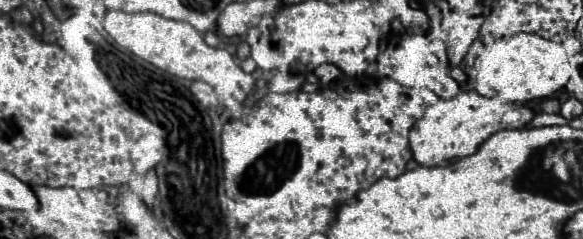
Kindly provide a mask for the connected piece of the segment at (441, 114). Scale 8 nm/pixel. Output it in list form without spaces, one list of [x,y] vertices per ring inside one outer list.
[[[463,90],[449,100],[437,100],[427,106],[421,120],[417,120],[409,132],[409,146],[413,160],[423,166],[439,166],[451,158],[471,156],[491,134],[505,128],[501,122],[503,106],[477,94],[475,90]]]

